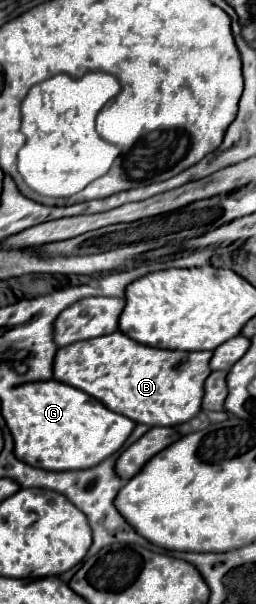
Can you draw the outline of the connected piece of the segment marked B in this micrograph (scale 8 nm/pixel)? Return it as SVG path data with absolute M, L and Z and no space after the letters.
M112 332L64 346L54 356L54 380L100 400L112 412L146 426L178 426L200 412L212 352L172 352L148 348L126 334Z

